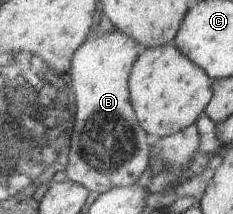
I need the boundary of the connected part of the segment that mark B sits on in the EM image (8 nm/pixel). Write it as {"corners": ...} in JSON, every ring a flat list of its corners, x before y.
{"corners":[[113,30,111,32,98,32,98,36,91,39,89,42,83,42,79,48,73,53,71,58,71,86,75,95,75,122,73,123,73,130,71,132,70,140,70,151,66,166,66,178,75,182,75,184,81,184,85,186,88,192,95,192,95,194,101,194,107,192,109,189,117,187,128,187,133,186,141,178,141,174,145,172,145,168,151,164,150,152,151,152,151,137,141,128,139,122,137,122,135,111,131,106,128,89,128,78,133,68,133,64,136,63,137,57,139,56,137,50,137,40,129,38,125,32,119,32,119,30]]}

